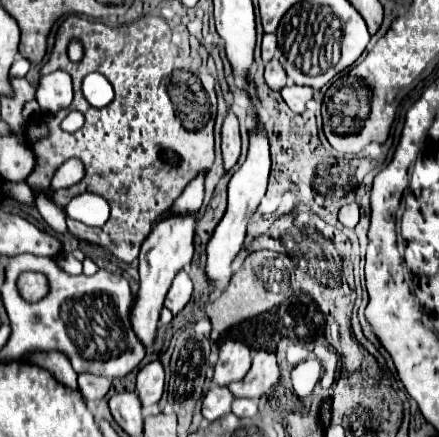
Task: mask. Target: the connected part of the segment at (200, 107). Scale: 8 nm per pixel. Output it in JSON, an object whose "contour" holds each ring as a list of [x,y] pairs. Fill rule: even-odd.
{"contour":[[[68,16],[56,30],[54,50],[50,54],[50,60],[42,66],[40,72],[48,74],[54,70],[66,70],[72,76],[74,102],[62,112],[42,116],[48,126],[48,136],[40,138],[38,142],[34,142],[30,146],[32,154],[36,158],[36,164],[34,164],[32,174],[26,178],[26,182],[36,192],[48,190],[56,168],[64,160],[78,156],[86,166],[86,176],[70,188],[54,190],[52,200],[56,202],[56,206],[60,206],[64,210],[66,204],[72,200],[72,196],[78,196],[82,192],[94,192],[94,194],[100,194],[102,198],[108,200],[110,218],[100,228],[92,228],[92,226],[86,226],[76,220],[66,220],[68,232],[78,240],[86,240],[88,244],[98,244],[98,246],[110,250],[112,256],[116,256],[124,262],[132,262],[138,258],[140,244],[150,234],[152,224],[158,220],[158,216],[162,216],[170,208],[170,204],[182,194],[182,190],[188,186],[188,182],[192,182],[198,174],[208,172],[214,164],[214,120],[216,120],[214,78],[208,74],[200,74],[200,78],[198,78],[198,74],[190,70],[188,62],[184,58],[180,58],[178,48],[172,44],[172,30],[162,16],[142,16],[140,20],[136,20],[132,24],[124,24],[124,26],[116,26],[116,28],[110,28],[102,22],[90,22],[80,16]],[[70,40],[82,42],[84,56],[80,62],[72,62],[68,58]],[[90,72],[100,72],[114,86],[116,96],[104,108],[94,108],[92,104],[88,104],[88,100],[82,98],[82,90],[80,90],[82,78]],[[72,110],[82,112],[86,122],[78,132],[68,134],[60,128],[60,122]]]}

